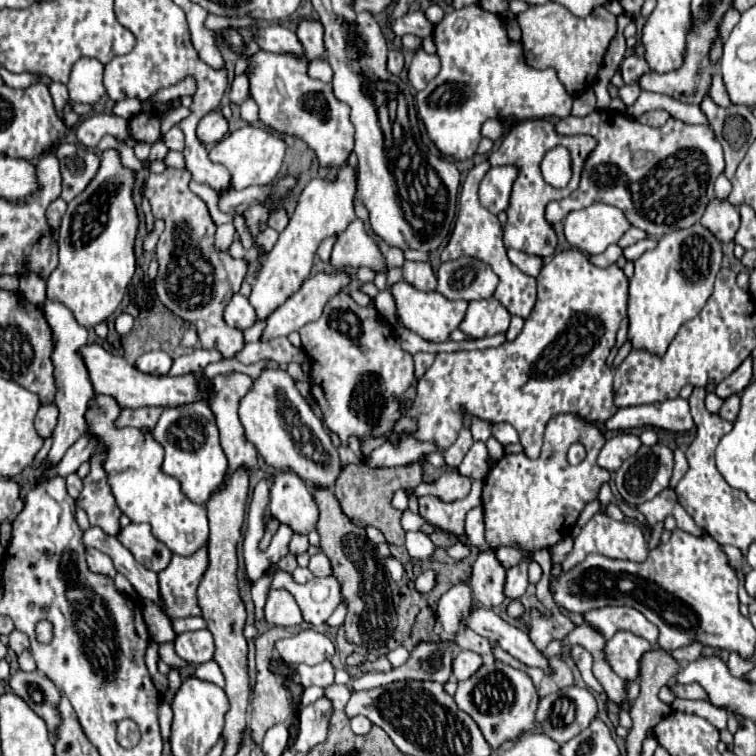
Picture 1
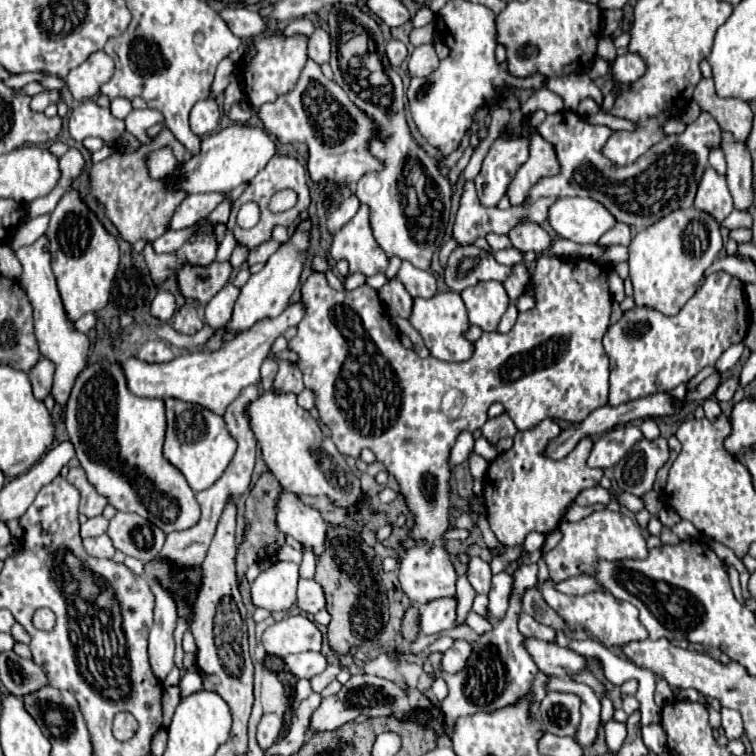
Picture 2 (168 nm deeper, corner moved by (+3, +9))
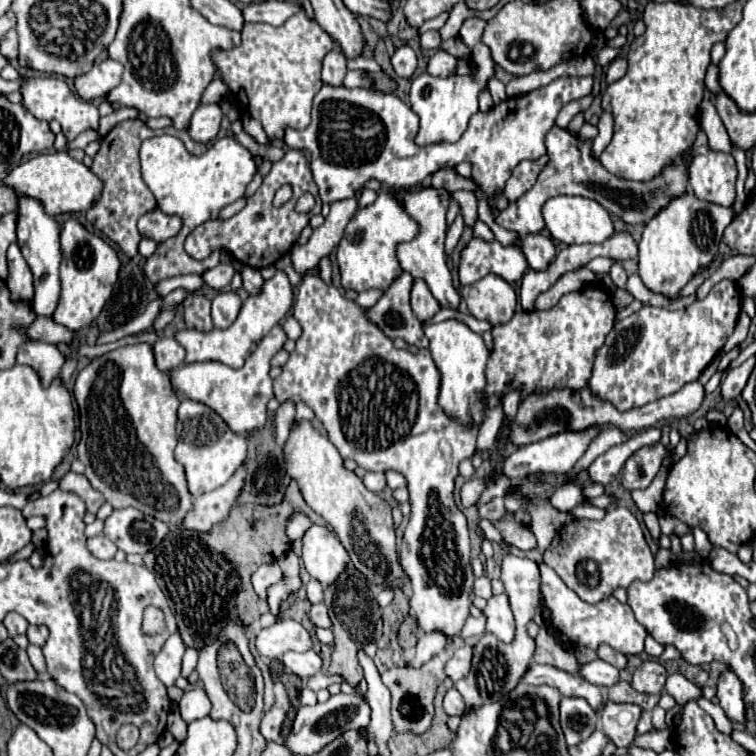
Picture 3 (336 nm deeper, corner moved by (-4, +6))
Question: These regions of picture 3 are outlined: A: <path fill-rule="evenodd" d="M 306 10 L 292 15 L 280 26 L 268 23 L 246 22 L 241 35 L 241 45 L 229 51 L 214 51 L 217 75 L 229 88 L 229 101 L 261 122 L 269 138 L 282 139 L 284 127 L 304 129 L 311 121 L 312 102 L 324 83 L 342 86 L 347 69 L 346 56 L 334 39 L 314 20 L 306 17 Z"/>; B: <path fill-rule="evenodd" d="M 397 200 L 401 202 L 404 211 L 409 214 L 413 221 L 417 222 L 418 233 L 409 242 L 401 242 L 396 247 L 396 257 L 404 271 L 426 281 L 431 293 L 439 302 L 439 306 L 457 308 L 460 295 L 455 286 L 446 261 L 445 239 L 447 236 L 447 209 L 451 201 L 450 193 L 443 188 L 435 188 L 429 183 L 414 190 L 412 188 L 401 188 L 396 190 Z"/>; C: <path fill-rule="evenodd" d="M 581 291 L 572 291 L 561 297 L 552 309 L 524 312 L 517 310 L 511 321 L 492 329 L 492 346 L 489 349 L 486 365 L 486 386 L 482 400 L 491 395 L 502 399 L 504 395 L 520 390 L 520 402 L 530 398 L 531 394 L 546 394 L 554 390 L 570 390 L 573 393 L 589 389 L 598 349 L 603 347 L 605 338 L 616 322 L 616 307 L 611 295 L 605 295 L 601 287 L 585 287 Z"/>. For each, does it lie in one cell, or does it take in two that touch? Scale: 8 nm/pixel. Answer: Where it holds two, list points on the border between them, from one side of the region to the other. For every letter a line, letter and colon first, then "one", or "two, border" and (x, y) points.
A: two, border (337, 46), (331, 48), (321, 61), (319, 70), (323, 83)
B: one
C: one

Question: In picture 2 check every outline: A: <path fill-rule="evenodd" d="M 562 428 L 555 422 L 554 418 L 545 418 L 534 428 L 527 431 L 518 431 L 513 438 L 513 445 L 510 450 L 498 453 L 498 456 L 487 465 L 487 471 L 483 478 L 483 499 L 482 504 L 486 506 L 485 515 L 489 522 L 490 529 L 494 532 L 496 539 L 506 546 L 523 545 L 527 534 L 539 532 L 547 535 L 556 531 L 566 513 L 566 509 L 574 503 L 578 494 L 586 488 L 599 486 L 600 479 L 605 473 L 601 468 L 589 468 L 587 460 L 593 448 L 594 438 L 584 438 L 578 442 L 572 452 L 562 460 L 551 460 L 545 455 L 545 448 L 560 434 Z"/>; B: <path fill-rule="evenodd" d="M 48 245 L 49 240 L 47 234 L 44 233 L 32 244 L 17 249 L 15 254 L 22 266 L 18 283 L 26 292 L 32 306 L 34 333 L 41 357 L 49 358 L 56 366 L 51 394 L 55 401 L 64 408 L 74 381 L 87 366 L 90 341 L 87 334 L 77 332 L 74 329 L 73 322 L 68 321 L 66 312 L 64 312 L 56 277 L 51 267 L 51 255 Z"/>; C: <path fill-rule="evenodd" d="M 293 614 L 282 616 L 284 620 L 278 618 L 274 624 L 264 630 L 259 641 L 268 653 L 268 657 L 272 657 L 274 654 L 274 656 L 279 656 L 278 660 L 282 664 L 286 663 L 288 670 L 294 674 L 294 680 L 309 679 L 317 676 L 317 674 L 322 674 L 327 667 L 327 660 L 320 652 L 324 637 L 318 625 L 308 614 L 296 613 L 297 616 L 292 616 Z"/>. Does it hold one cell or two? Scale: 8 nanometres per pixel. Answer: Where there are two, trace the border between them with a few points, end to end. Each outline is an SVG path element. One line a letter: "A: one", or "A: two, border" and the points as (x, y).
A: one
B: one
C: two, border (319, 651), (309, 650), (288, 653), (281, 661)

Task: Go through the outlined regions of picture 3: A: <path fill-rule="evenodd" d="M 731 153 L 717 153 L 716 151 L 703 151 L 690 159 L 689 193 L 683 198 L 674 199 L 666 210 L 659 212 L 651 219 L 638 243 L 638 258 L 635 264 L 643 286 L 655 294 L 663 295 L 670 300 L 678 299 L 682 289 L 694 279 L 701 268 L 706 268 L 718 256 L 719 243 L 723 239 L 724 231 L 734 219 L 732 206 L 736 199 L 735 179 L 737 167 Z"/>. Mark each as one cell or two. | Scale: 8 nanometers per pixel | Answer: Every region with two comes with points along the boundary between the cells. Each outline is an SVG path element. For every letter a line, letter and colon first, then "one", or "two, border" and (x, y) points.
A: two, border (689, 191), (691, 190), (702, 200), (731, 208)

